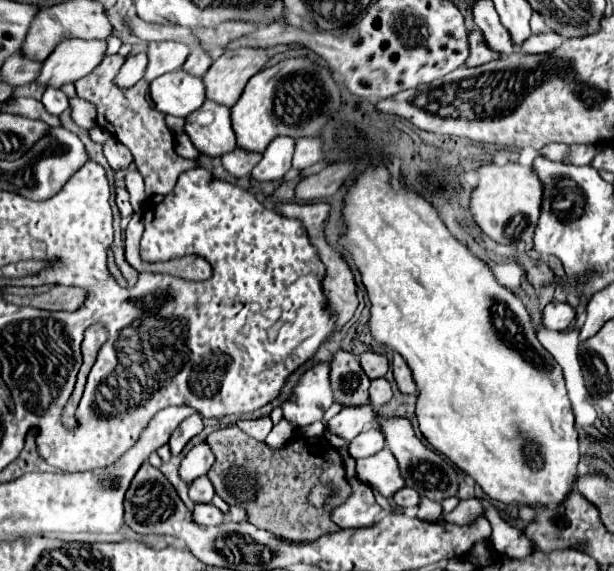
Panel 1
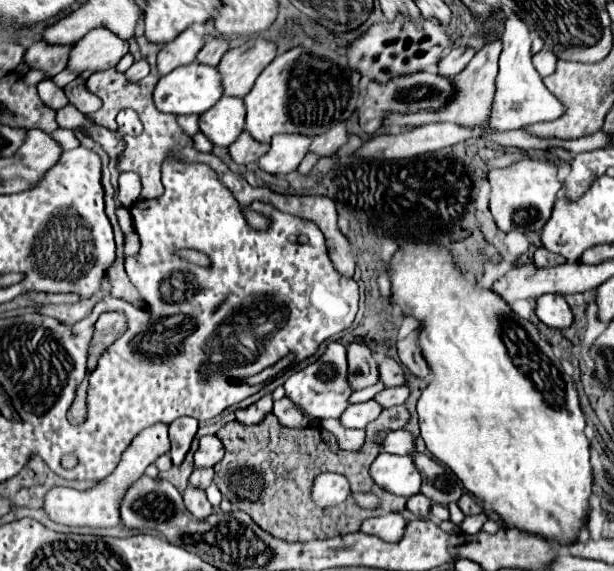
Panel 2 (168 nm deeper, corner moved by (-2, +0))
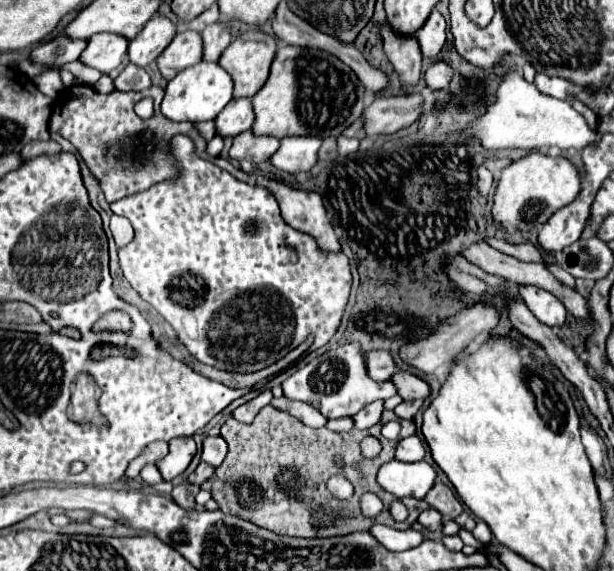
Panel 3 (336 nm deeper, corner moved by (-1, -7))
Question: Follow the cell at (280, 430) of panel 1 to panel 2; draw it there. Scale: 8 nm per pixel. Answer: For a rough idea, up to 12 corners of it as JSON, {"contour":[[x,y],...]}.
{"contour":[[287,398],[273,412],[285,428],[305,428],[311,420]]}

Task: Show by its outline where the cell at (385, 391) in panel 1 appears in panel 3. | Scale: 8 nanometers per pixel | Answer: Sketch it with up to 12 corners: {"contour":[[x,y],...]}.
{"contour":[[404,401],[394,409],[400,419],[412,421],[424,401]]}

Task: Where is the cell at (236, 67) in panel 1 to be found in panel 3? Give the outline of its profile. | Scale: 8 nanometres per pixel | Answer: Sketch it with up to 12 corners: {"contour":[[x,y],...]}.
{"contour":[[260,29],[236,37],[220,57],[234,97],[266,83],[276,41]]}

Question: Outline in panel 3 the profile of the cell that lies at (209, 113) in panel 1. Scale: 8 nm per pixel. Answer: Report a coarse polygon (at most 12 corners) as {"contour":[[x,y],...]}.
{"contour":[[248,97],[232,99],[216,119],[218,135],[236,137],[252,129]]}

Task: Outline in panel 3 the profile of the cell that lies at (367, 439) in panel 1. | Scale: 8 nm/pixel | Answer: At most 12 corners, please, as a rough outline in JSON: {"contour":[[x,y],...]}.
{"contour":[[418,435],[398,441],[398,461],[422,461],[424,445]]}

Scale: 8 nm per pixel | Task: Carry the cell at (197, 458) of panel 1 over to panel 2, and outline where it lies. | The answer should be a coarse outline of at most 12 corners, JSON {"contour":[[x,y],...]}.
{"contour":[[203,436],[195,468],[211,468],[225,450],[217,436]]}

